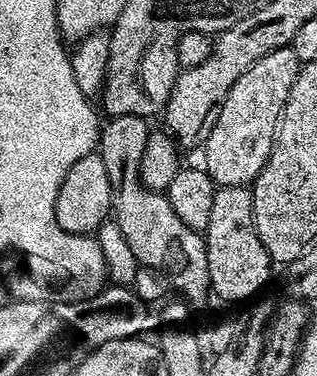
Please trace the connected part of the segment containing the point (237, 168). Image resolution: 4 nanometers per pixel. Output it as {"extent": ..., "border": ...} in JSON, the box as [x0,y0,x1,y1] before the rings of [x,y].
{"extent":[203,47,301,186],"border":[[[286,47],[263,55],[263,59],[251,63],[251,67],[235,79],[235,87],[227,91],[203,146],[203,168],[211,175],[214,185],[252,186],[257,180],[273,150],[277,123],[301,66],[293,48]]]}

